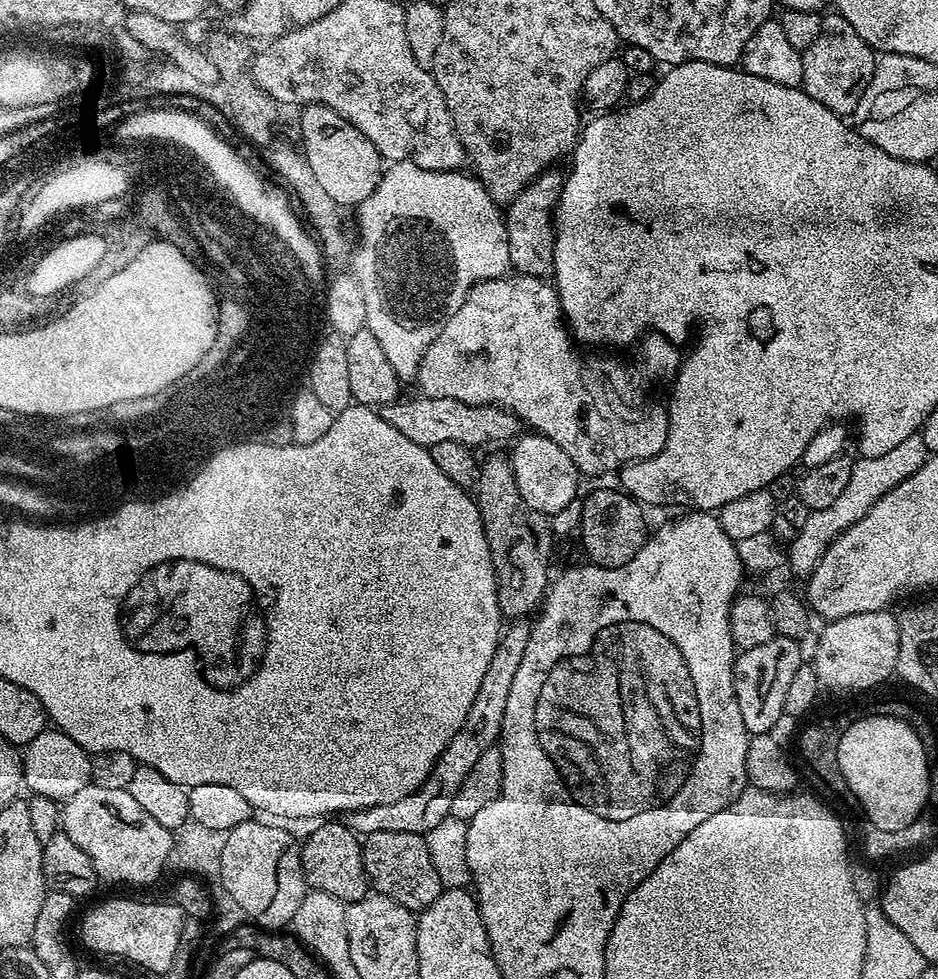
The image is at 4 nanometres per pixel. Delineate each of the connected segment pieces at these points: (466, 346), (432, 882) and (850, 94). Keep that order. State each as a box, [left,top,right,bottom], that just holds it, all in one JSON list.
[[418,274,569,443],[362,830,442,914],[802,14,878,118]]

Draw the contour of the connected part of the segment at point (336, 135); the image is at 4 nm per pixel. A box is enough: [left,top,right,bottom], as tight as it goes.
[300,104,382,206]

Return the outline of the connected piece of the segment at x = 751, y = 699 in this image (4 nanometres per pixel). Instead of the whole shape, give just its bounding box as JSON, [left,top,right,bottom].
[735,635,802,733]

